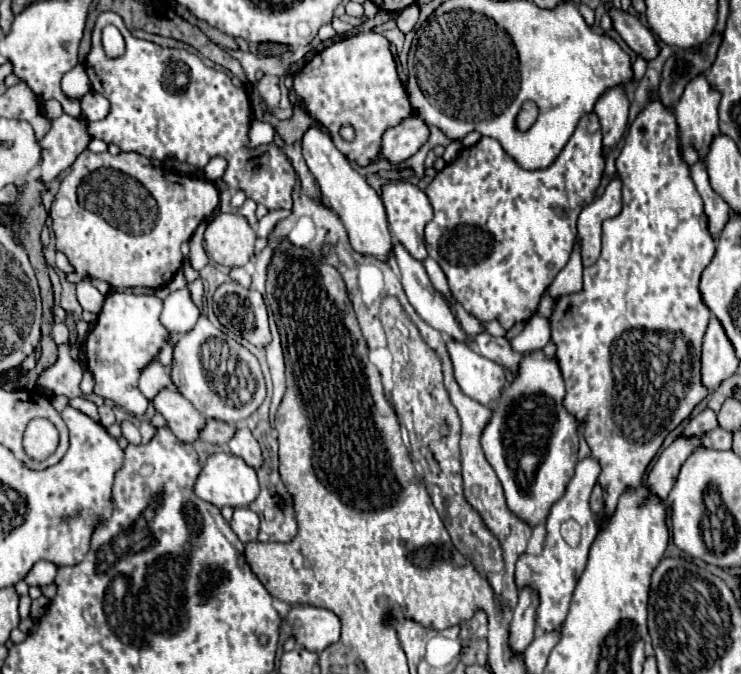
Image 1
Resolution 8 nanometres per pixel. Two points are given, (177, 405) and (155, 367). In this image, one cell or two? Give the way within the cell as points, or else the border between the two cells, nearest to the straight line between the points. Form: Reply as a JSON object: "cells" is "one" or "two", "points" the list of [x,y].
{"cells":"two","points":[[152,401],[154,399],[154,396],[156,396],[156,394],[162,388],[169,388],[170,390],[177,391]]}

